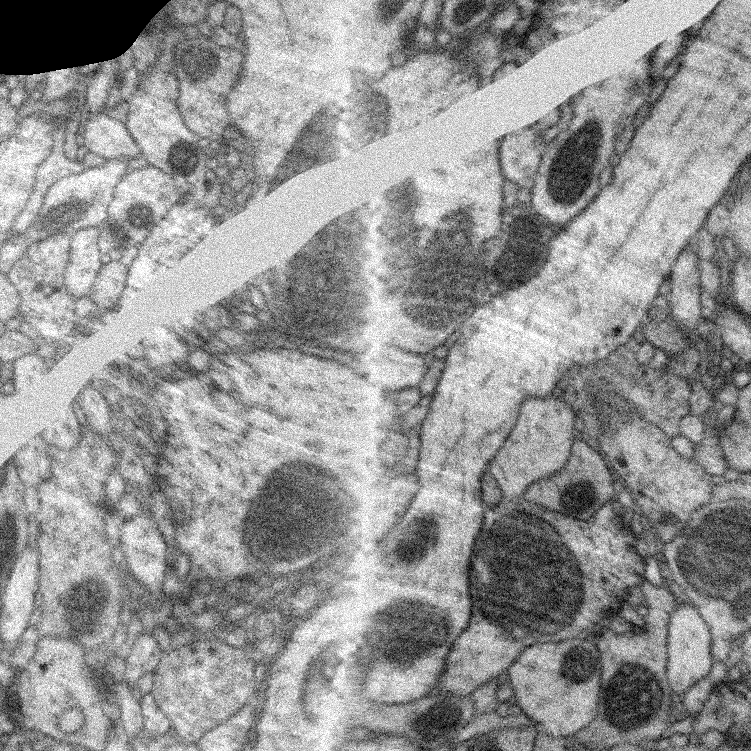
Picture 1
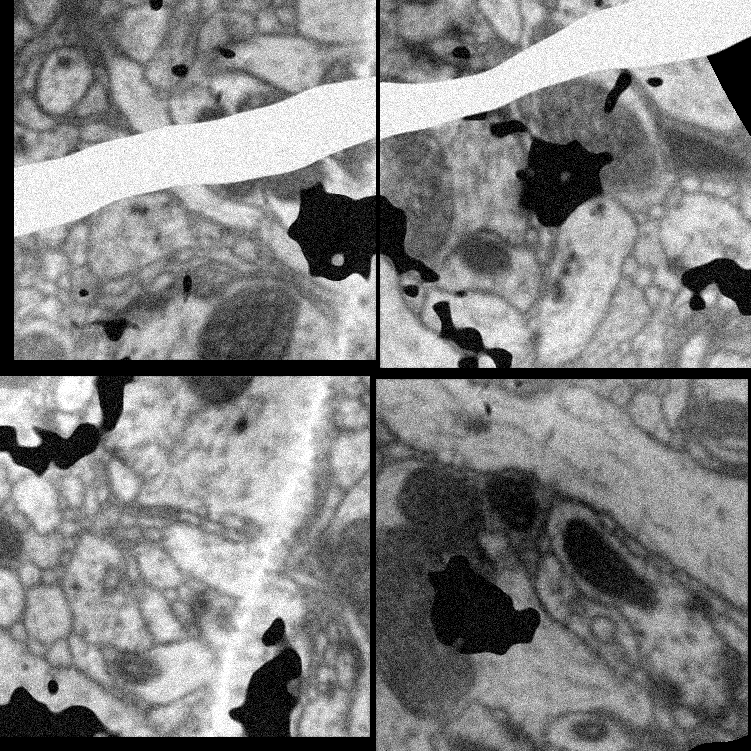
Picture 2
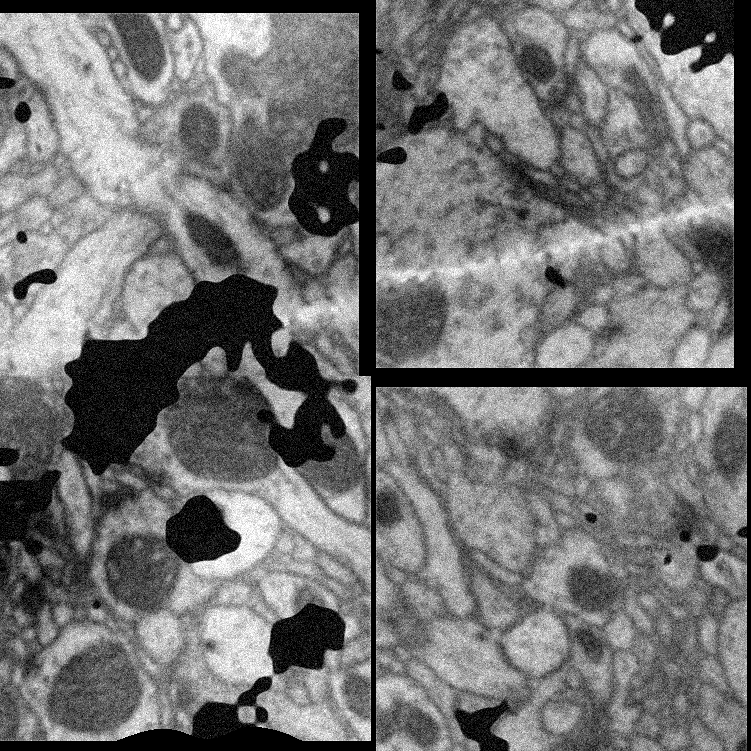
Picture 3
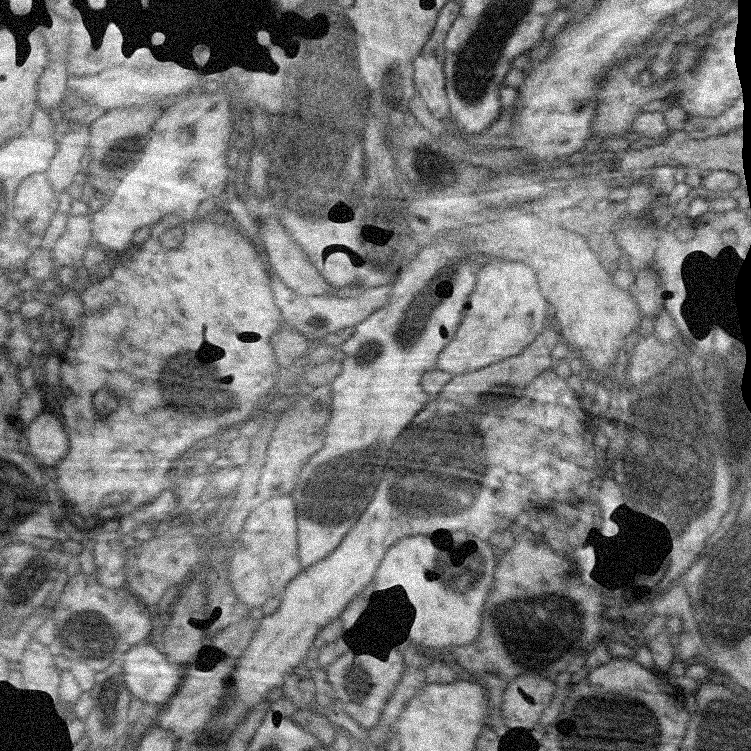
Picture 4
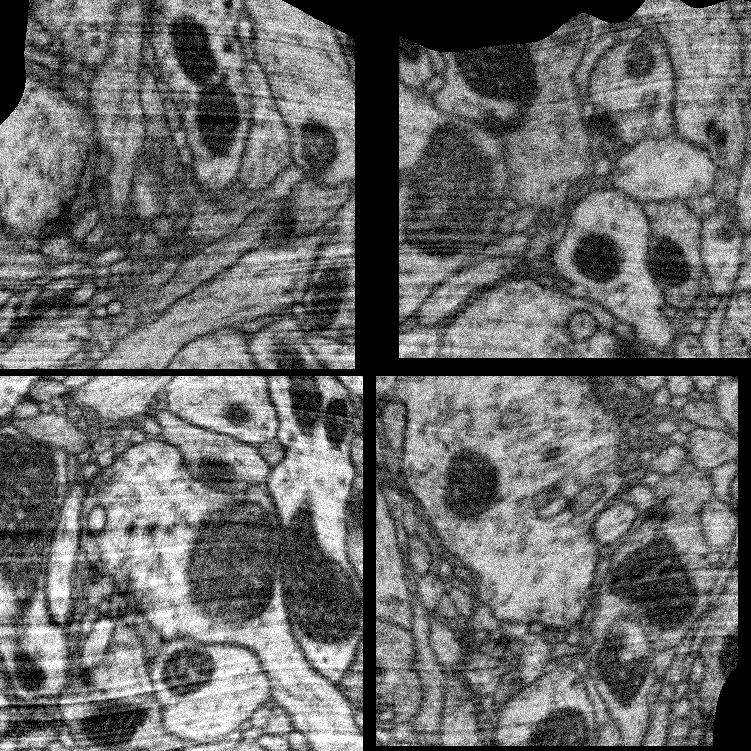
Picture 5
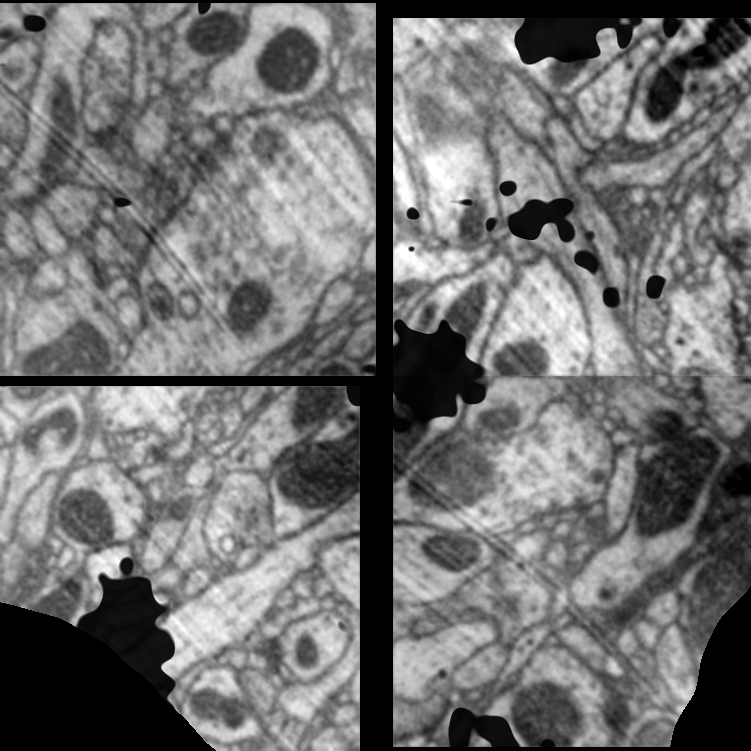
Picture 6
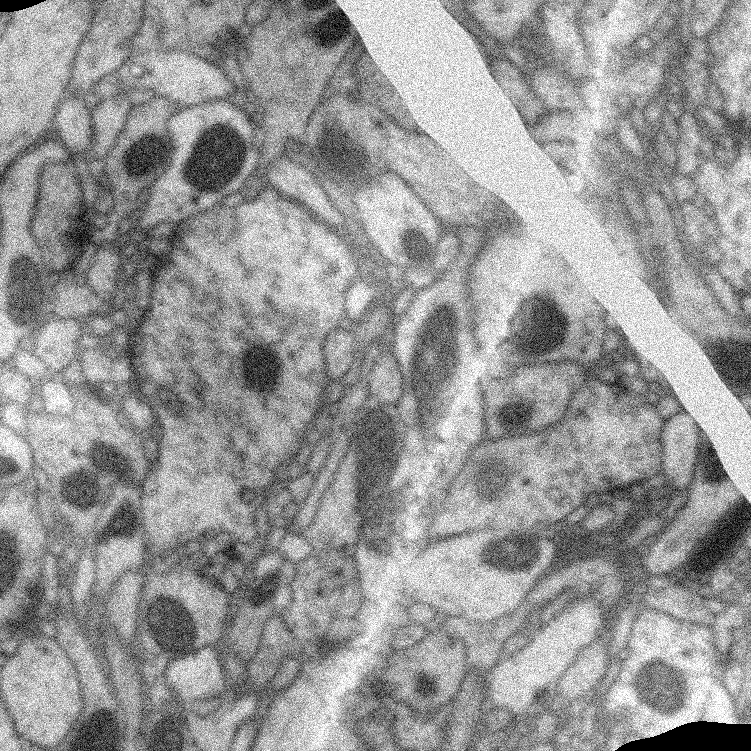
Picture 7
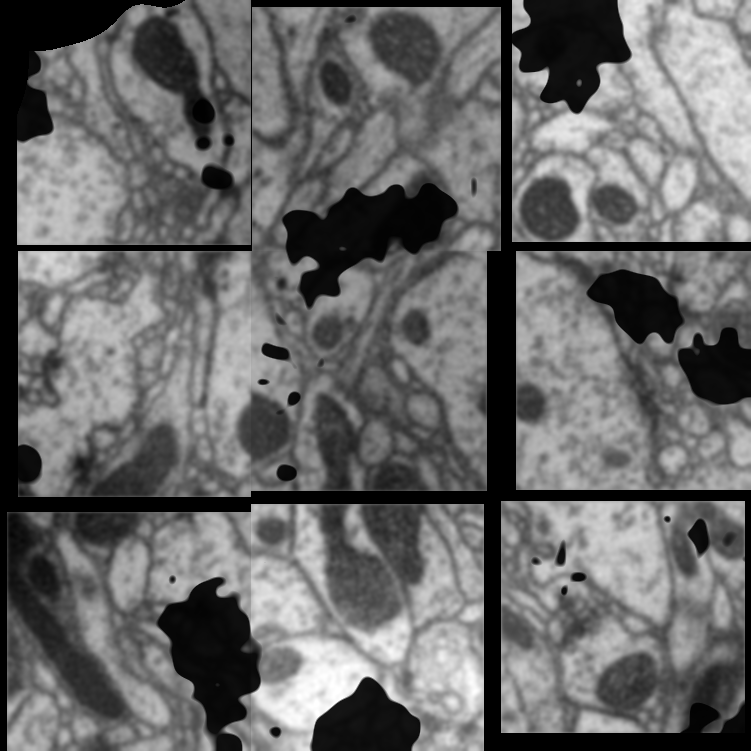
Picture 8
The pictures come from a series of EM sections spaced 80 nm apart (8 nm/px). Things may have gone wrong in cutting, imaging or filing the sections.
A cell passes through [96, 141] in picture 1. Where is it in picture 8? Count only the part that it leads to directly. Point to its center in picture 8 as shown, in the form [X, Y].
[572, 131]

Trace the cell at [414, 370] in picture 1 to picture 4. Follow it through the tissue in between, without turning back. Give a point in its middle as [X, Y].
[295, 272]

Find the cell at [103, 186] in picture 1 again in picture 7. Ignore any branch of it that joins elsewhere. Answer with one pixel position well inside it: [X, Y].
[22, 285]

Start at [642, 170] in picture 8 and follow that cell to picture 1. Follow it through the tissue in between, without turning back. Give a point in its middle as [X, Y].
[83, 268]

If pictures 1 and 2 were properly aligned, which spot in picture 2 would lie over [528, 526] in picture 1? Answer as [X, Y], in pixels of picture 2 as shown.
[428, 246]

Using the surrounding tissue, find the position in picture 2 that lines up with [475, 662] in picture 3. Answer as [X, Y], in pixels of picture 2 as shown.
[101, 38]

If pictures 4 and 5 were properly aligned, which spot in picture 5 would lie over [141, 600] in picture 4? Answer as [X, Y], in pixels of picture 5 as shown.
[507, 709]

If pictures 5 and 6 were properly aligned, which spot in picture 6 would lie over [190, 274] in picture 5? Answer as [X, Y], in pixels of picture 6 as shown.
[606, 233]

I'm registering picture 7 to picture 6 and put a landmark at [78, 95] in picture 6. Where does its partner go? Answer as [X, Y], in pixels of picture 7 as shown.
[37, 246]

